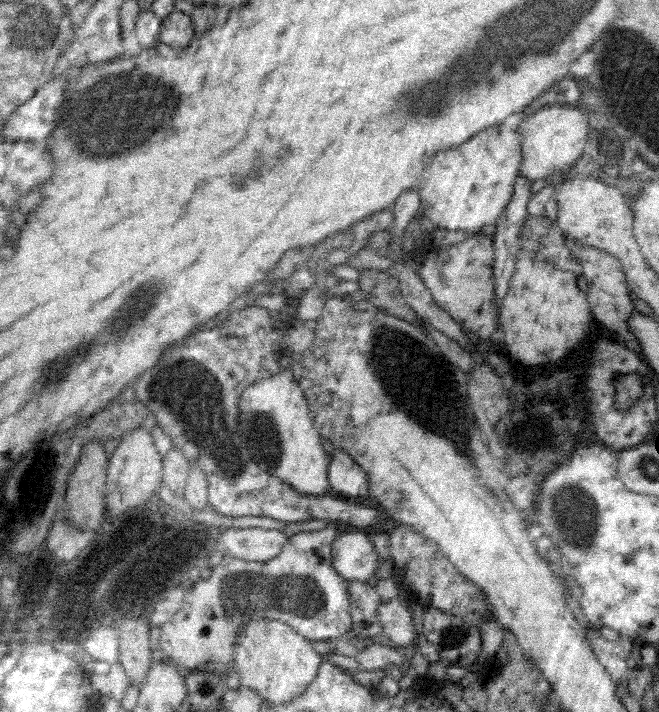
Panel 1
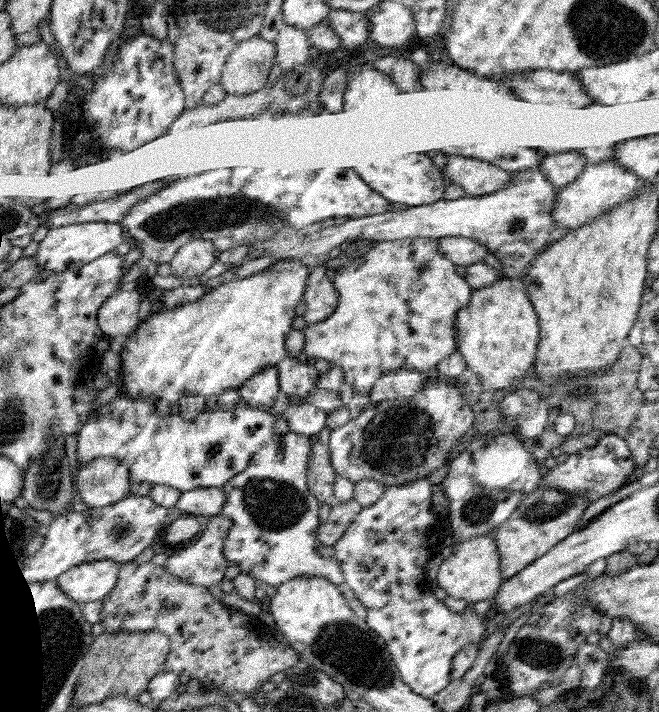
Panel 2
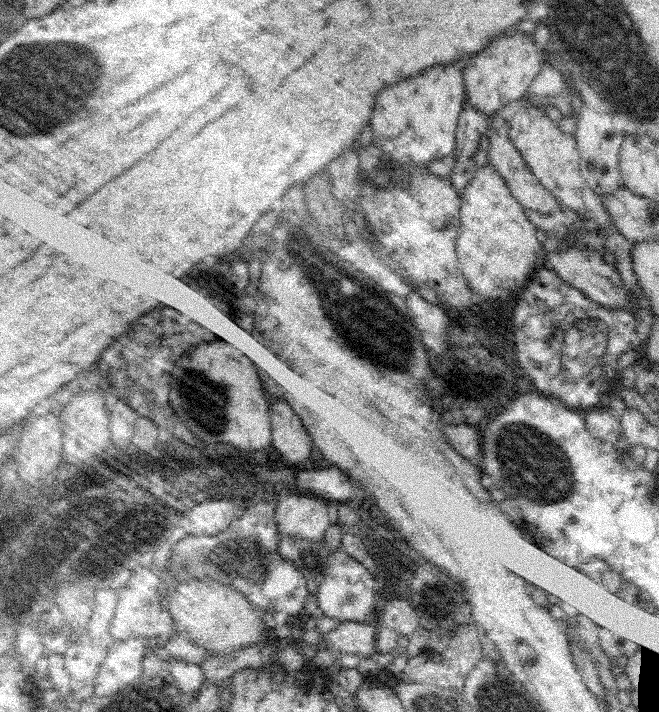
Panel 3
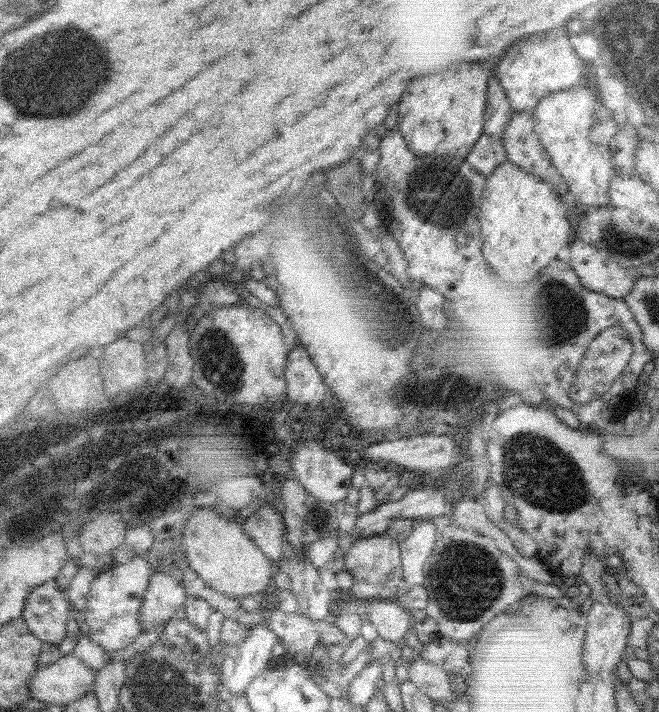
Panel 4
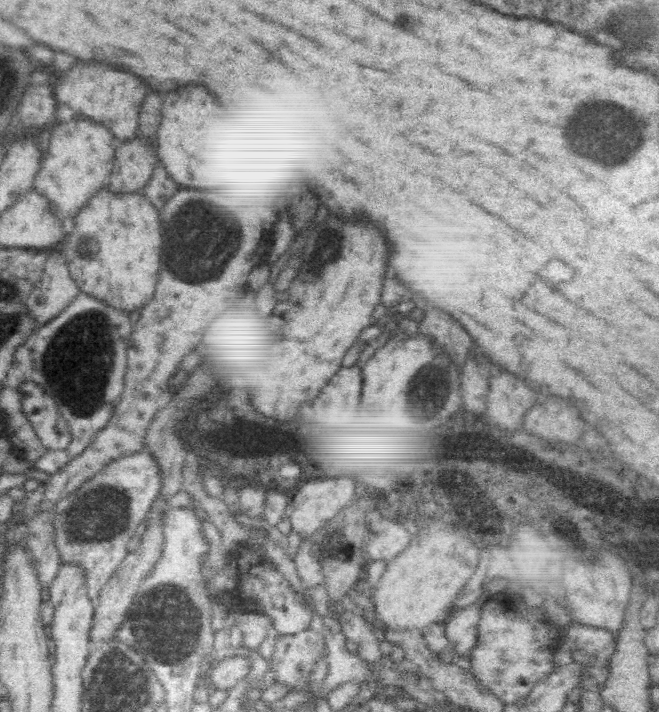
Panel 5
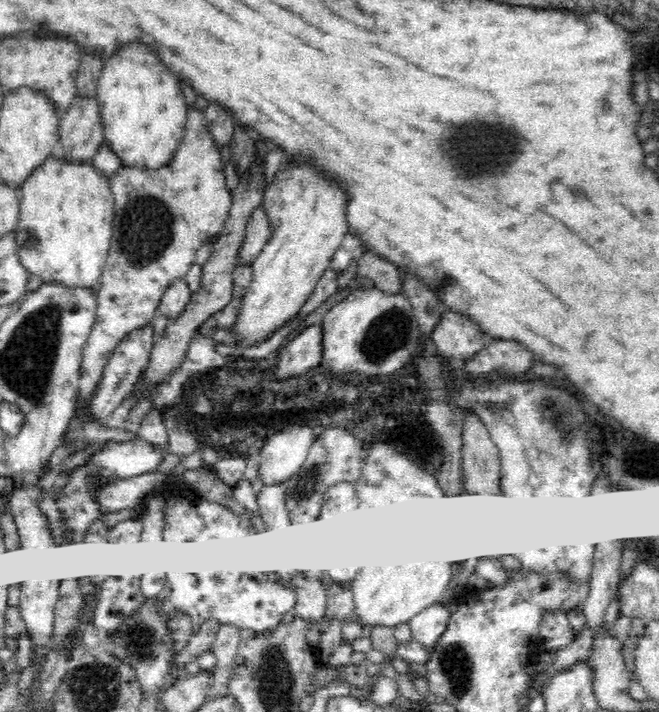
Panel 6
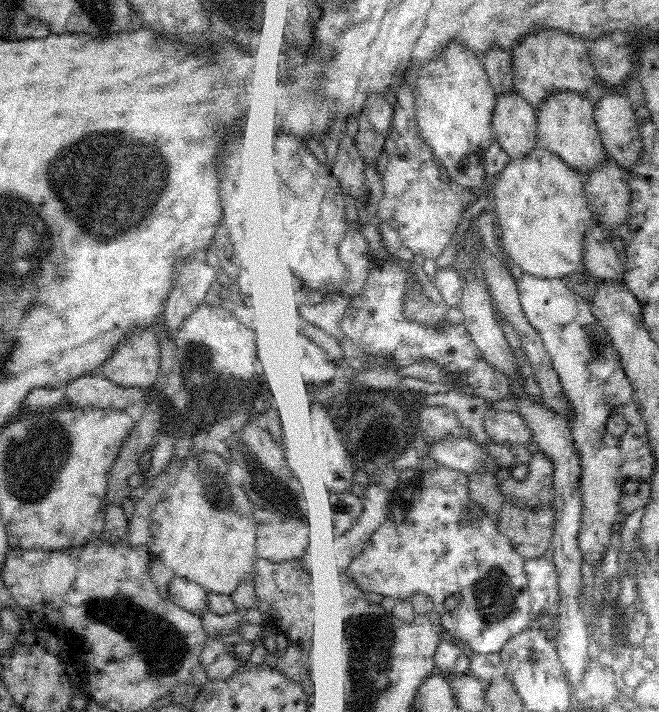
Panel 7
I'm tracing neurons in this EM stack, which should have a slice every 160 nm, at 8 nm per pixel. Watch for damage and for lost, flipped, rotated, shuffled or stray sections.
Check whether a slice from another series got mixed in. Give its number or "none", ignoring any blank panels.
2

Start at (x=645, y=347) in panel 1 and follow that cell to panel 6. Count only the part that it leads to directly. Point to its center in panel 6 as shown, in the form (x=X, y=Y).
(x=4, y=279)

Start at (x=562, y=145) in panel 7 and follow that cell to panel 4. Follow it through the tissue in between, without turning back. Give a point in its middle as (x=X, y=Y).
(x=563, y=120)

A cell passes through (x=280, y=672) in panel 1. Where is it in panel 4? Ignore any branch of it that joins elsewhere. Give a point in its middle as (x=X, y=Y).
(x=219, y=550)

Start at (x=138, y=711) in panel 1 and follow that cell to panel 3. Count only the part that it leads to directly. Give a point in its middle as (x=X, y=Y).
(x=121, y=666)

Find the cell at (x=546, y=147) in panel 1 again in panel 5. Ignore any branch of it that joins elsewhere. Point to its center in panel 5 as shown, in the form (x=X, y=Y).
(x=93, y=90)

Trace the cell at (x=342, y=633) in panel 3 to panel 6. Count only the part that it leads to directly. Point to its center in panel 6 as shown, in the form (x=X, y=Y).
(x=186, y=696)

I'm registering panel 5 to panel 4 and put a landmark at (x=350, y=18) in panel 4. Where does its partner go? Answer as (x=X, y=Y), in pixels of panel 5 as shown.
(x=293, y=64)

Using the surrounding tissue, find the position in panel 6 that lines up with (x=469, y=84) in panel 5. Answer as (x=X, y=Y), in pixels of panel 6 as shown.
(x=403, y=63)

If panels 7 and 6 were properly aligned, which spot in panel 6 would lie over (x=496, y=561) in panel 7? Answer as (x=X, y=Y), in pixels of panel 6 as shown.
(x=140, y=579)

